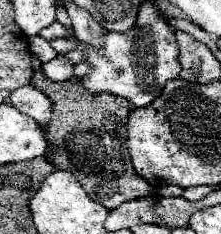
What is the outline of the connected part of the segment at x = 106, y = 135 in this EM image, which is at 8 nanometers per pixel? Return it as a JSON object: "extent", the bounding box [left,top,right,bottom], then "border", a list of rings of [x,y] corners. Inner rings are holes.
{"extent":[31,70,155,210],"border":[[[43,70],[33,74],[31,84],[51,100],[51,120],[43,128],[47,140],[45,158],[57,170],[69,170],[89,198],[107,210],[113,210],[127,200],[155,194],[155,188],[141,178],[131,164],[127,150],[127,116],[133,106],[127,100],[117,98],[115,94],[89,94],[79,80],[53,82],[45,78]],[[51,146],[55,146],[55,150],[51,150]]]}

